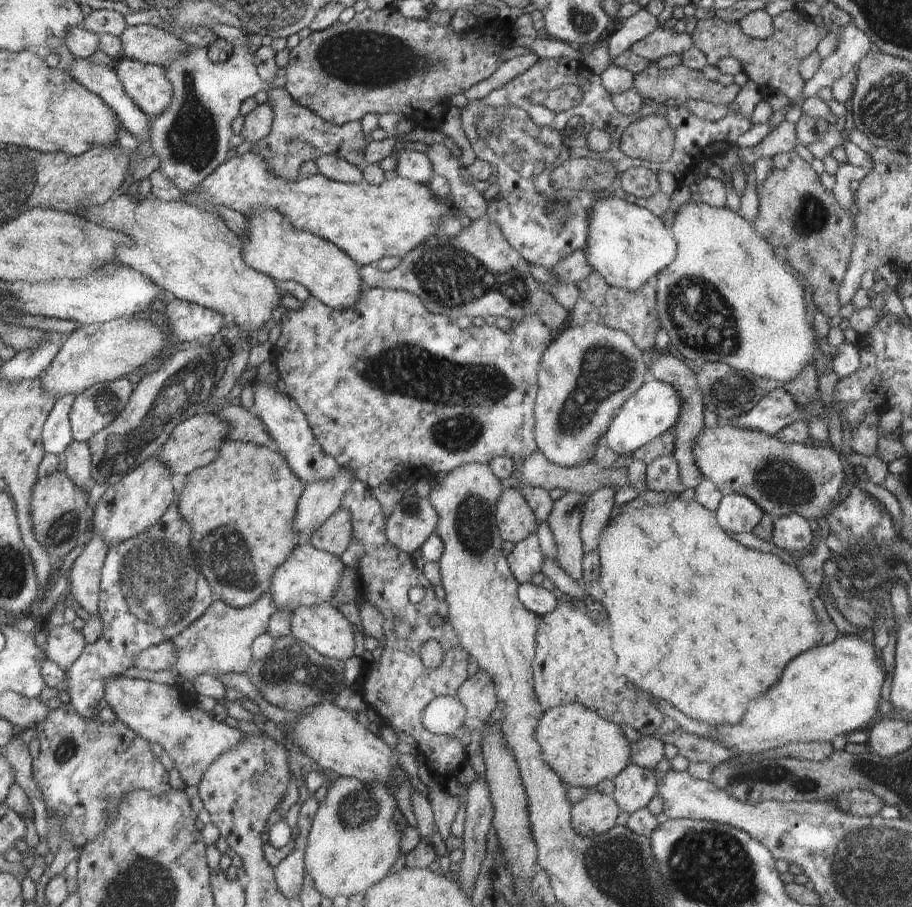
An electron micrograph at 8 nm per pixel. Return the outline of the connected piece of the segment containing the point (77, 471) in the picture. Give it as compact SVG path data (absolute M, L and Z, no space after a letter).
M73 440L64 450L62 459L66 464L65 473L68 478L88 494L94 483L91 478L91 454L88 445Z

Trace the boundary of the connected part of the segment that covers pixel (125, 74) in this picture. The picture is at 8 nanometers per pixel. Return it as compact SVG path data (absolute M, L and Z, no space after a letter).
M121 58L114 68L125 93L132 98L150 118L156 118L168 110L173 97L164 68L134 59Z

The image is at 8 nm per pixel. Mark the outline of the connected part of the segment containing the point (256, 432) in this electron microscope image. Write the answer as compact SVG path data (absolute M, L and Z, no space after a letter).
M237 402L226 405L217 415L231 426L228 441L242 441L264 447L271 438L263 420Z

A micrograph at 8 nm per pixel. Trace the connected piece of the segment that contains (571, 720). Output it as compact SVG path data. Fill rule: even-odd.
M580 703L543 711L535 728L535 739L542 749L544 762L568 786L592 788L602 780L613 780L630 763L631 745L621 728Z

